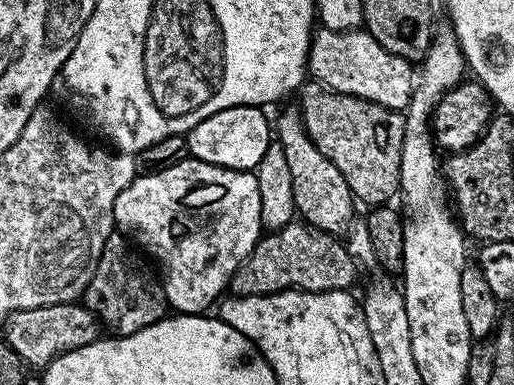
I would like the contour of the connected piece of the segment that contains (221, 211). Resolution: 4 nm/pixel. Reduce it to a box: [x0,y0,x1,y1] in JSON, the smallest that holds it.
[115,159,264,315]

